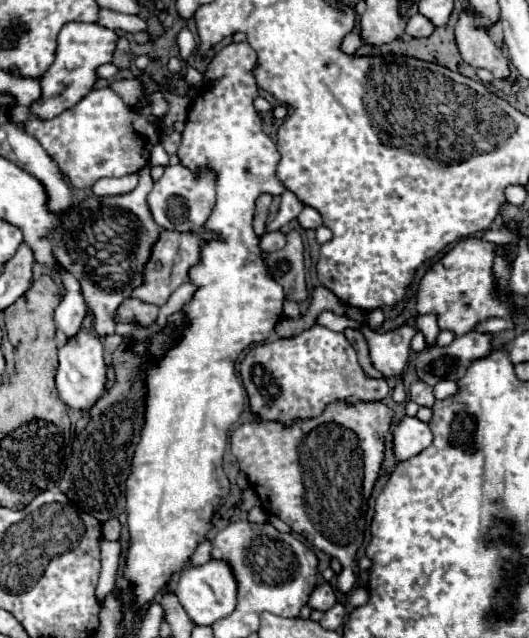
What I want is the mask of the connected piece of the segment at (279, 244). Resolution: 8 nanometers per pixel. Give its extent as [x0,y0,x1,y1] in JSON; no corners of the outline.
[260,231,286,253]

